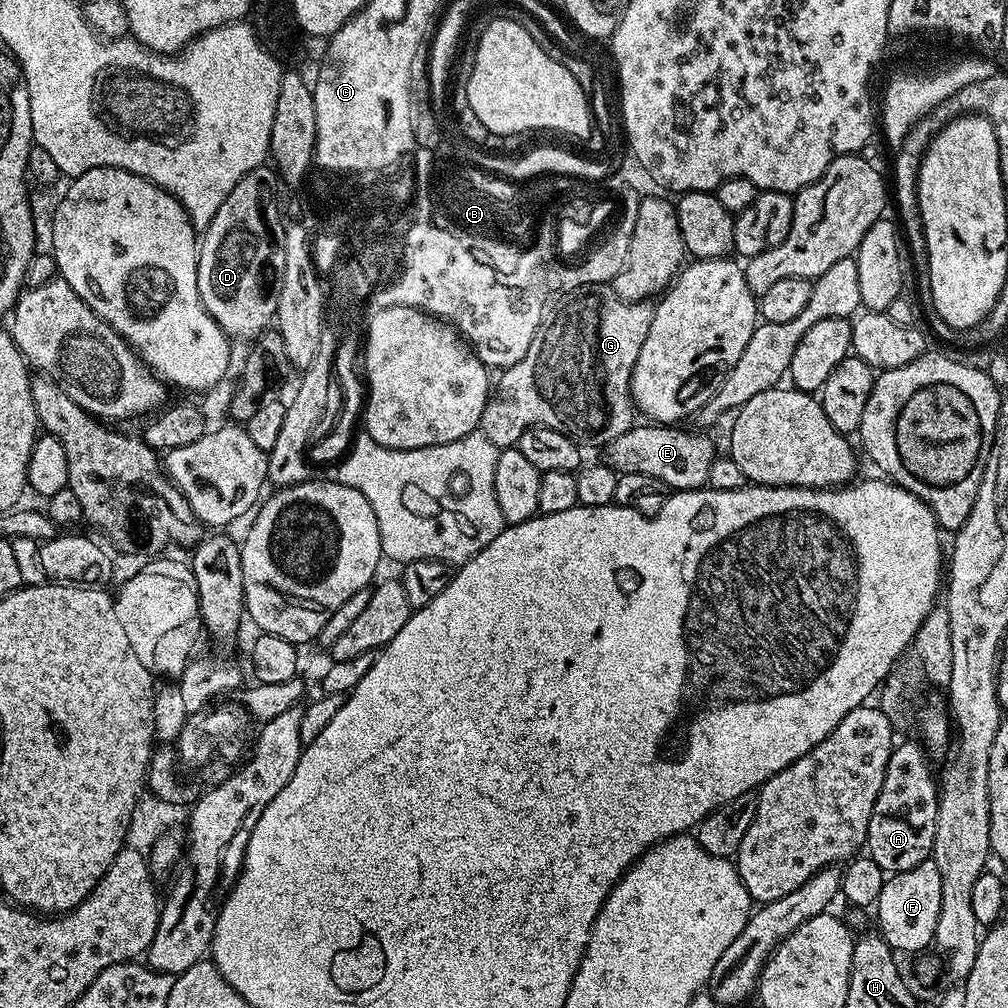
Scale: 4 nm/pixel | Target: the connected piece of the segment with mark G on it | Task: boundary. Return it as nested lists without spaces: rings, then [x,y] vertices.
[[[589,284],[572,291],[576,292],[570,293],[553,312],[551,309],[545,315],[522,362],[505,368],[502,382],[491,389],[482,410],[479,431],[484,432],[498,450],[513,447],[528,428],[558,430],[577,442],[589,440],[603,446],[634,426],[632,371],[650,330],[653,305],[624,301],[607,284]]]

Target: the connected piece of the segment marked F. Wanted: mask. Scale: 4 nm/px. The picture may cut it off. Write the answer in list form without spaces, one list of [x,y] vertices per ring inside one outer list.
[[[929,858],[914,866],[914,870],[893,872],[882,886],[881,894],[874,905],[880,919],[879,935],[883,936],[897,953],[920,952],[936,938],[938,910],[942,906],[942,874]]]

